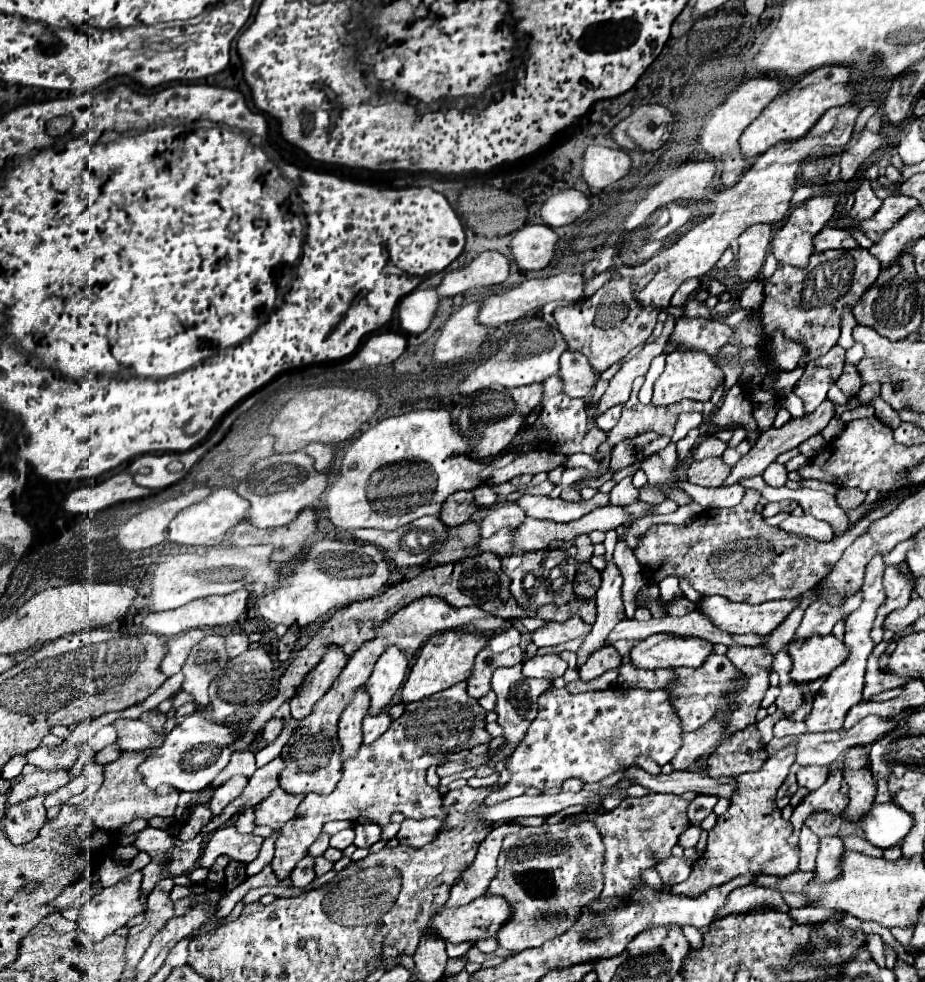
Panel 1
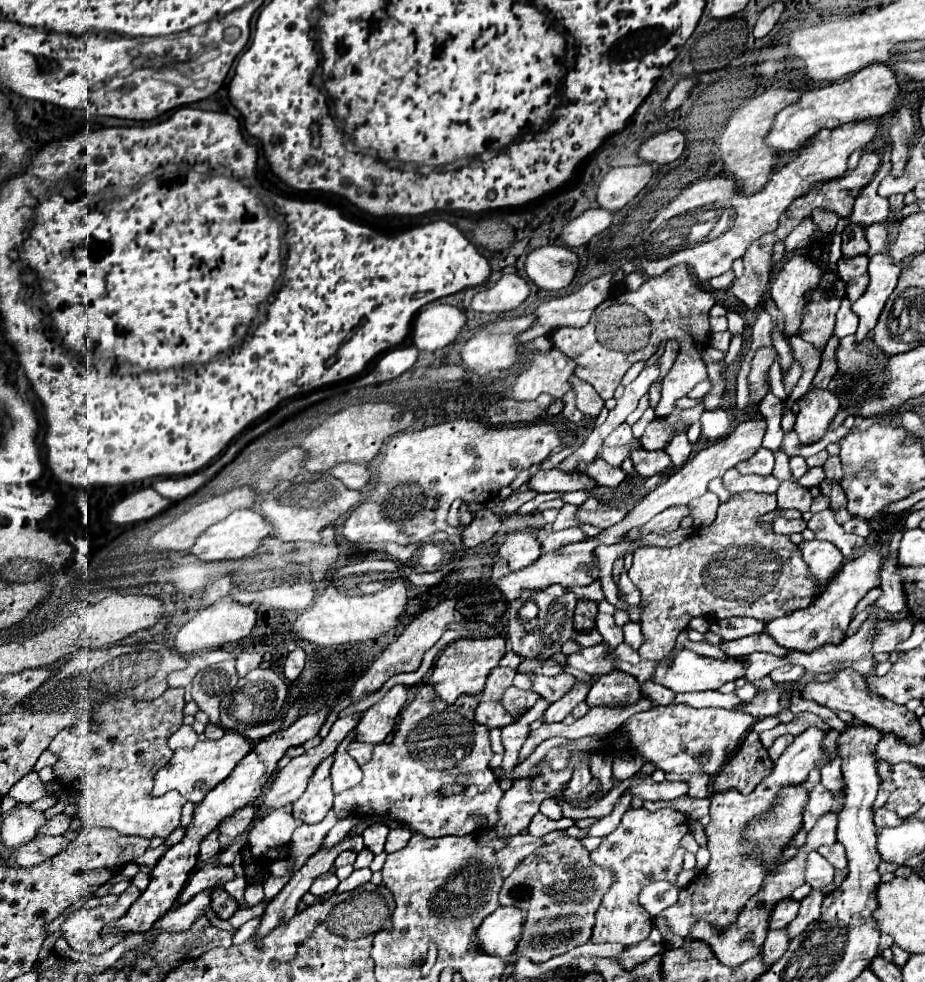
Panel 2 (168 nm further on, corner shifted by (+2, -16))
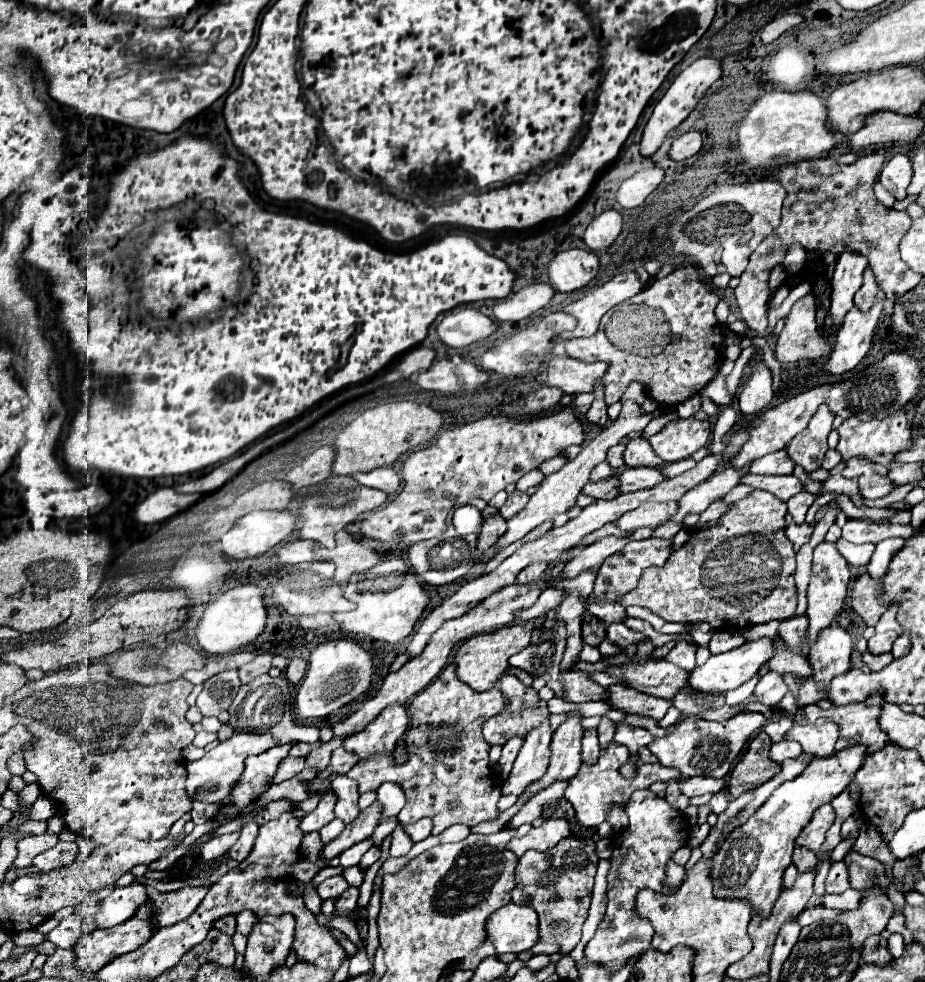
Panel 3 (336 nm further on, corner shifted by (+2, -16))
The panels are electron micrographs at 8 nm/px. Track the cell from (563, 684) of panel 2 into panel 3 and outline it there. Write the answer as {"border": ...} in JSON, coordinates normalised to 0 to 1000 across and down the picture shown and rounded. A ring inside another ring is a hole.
{"border":[[[609,684],[604,690],[611,715],[635,715],[635,713],[654,713],[654,701],[635,690],[632,684]]]}

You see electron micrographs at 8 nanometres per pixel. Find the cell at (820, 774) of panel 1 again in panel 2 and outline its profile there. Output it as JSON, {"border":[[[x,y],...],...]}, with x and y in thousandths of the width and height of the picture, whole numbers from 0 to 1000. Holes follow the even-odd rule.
{"border":[[[883,798],[877,807],[875,807],[875,819],[870,823],[870,837],[868,837],[868,843],[875,847],[879,843],[879,839],[892,829],[892,827],[898,827],[901,825],[901,811],[898,807],[890,800],[890,798]]]}

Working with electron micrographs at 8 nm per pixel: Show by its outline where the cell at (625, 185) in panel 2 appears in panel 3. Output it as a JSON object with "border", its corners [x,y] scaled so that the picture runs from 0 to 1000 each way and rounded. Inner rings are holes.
{"border":[[[699,171],[699,173],[691,173],[689,177],[684,177],[682,181],[674,183],[669,193],[667,193],[667,206],[674,212],[686,212],[691,208],[695,208],[695,204],[712,189],[712,185],[717,183],[717,173],[715,171]]]}

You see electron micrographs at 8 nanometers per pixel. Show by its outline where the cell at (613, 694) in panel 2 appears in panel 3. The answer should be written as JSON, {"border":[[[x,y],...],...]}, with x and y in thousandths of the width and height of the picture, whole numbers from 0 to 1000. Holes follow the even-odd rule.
{"border":[[[663,697],[658,703],[656,717],[665,723],[676,723],[676,727],[693,727],[693,729],[704,729],[708,733],[715,733],[725,719],[723,713],[689,705],[686,701]]]}

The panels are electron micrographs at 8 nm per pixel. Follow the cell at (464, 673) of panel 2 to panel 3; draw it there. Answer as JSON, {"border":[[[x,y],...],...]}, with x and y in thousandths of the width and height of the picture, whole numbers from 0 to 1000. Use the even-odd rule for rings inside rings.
{"border":[[[587,627],[581,629],[581,631],[572,631],[570,635],[555,635],[555,637],[546,637],[542,642],[535,642],[535,644],[526,644],[526,646],[516,646],[507,652],[503,652],[492,670],[490,670],[490,676],[492,676],[492,686],[498,695],[503,695],[505,699],[509,699],[511,703],[516,705],[522,705],[522,703],[529,703],[535,699],[537,695],[537,688],[542,684],[546,684],[548,680],[548,672],[552,666],[559,666],[563,660],[568,660],[568,656],[572,656],[574,652],[574,644],[576,640],[581,640],[581,635],[585,635],[585,631],[589,631]]]}

